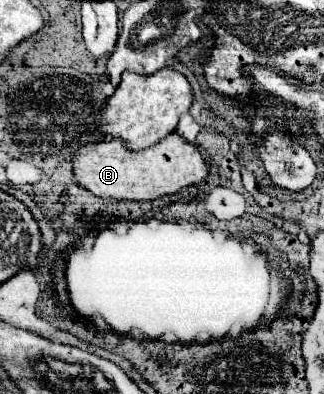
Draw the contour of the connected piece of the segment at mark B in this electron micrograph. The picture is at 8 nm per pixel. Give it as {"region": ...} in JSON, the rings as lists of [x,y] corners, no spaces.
{"region":[[[170,133],[164,141],[142,151],[128,151],[128,147],[124,147],[118,139],[102,139],[98,143],[84,145],[72,153],[72,173],[74,181],[96,197],[150,201],[200,183],[208,175],[208,167],[196,145],[184,141],[176,133]]]}

